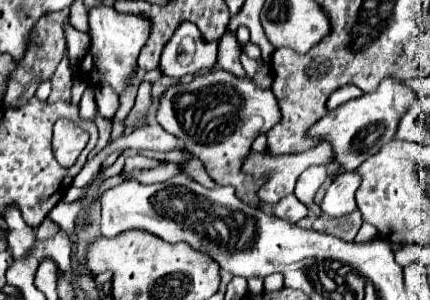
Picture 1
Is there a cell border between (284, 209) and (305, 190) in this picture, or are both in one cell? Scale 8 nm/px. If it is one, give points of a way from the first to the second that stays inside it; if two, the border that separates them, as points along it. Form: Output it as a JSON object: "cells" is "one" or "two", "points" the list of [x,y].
{"cells":"two","points":[[295,192],[296,197],[302,203],[305,203],[309,206]]}

